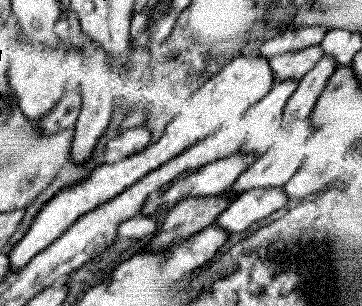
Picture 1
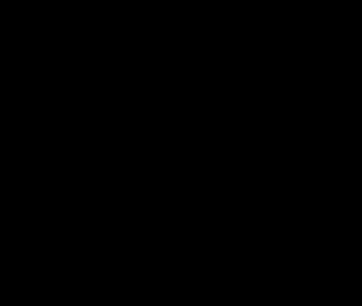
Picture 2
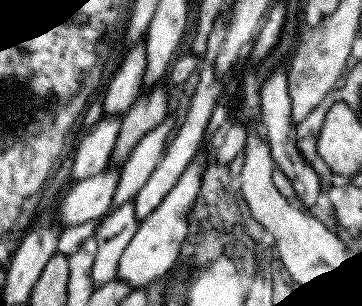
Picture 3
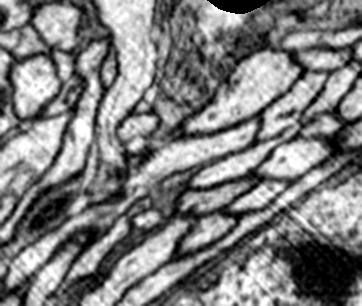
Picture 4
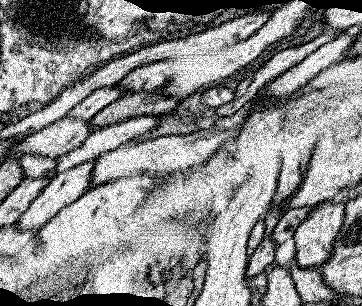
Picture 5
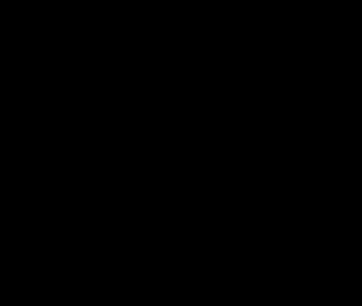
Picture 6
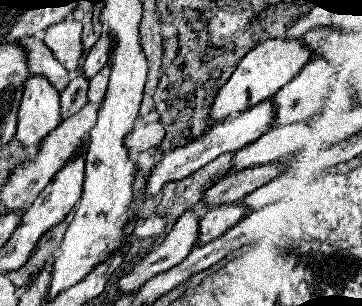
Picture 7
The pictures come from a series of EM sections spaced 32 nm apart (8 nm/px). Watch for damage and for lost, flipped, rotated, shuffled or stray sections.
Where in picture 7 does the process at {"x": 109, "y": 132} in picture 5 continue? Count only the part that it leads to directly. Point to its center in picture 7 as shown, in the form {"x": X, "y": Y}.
{"x": 281, "y": 142}

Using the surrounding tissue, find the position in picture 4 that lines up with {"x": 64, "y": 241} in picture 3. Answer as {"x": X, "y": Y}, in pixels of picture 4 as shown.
{"x": 326, "y": 132}

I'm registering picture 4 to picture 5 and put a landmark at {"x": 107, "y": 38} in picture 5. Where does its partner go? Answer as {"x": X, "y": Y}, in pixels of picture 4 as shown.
{"x": 269, "y": 250}

